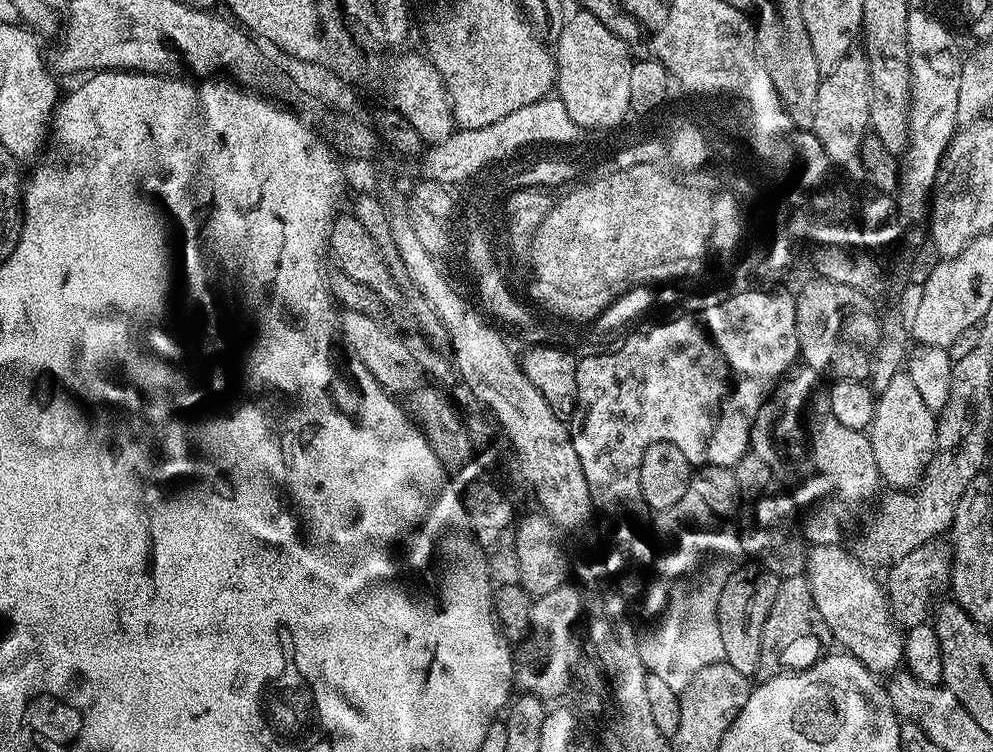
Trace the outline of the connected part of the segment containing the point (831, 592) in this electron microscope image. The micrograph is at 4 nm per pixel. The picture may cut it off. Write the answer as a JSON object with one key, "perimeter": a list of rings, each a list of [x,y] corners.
{"perimeter":[[[812,546],[808,548],[808,566],[806,575],[810,582],[810,592],[814,594],[814,604],[818,606],[818,614],[822,614],[822,622],[826,622],[829,637],[841,644],[847,655],[858,658],[871,672],[891,674],[905,663],[904,640],[905,629],[892,616],[891,602],[883,583],[880,584],[871,576],[869,565],[859,555],[850,553],[844,546]]]}

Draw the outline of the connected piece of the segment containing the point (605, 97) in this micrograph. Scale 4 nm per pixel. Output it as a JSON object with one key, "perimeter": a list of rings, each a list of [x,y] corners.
{"perimeter":[[[584,9],[577,10],[572,17],[561,23],[560,33],[554,38],[554,55],[556,58],[555,91],[570,118],[582,130],[589,131],[593,126],[616,124],[621,127],[631,113],[630,104],[630,70],[634,58],[625,43],[616,34],[610,33],[594,14]]]}

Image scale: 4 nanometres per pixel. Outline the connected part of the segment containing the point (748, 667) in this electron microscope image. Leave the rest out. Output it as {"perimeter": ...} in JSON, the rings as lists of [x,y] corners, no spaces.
{"perimeter":[[[741,566],[732,572],[718,598],[718,626],[722,630],[724,660],[749,678],[758,673],[758,662],[762,658],[762,626],[766,626],[766,618],[770,615],[770,606],[774,606],[781,581],[781,577],[763,566],[752,567],[756,568]]]}

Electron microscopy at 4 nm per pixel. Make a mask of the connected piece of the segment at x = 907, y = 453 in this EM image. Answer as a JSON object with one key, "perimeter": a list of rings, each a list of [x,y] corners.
{"perimeter":[[[900,371],[898,375],[886,386],[886,390],[879,393],[876,401],[876,414],[872,419],[872,425],[866,433],[868,440],[872,443],[874,450],[874,462],[878,462],[880,479],[885,485],[896,490],[912,490],[925,479],[928,464],[932,460],[932,453],[936,451],[936,421],[937,413],[926,406],[922,398],[922,390],[914,384],[914,378],[907,371]]]}

